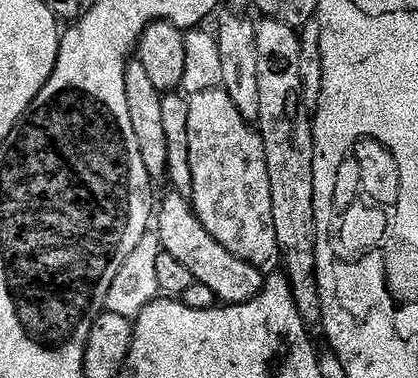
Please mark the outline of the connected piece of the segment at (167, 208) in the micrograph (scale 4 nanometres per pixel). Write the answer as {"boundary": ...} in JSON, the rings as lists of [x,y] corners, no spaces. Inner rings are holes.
{"boundary":[[[173,191],[167,194],[162,206],[160,201],[156,209],[156,232],[164,252],[172,255],[172,259],[177,259],[179,263],[184,263],[184,267],[192,271],[195,282],[214,291],[219,302],[227,305],[248,304],[263,287],[263,270],[259,266],[249,265],[247,261],[241,261],[224,247],[220,247],[220,243],[216,243],[212,235],[208,235],[208,231],[194,214],[193,204],[187,198]]]}

